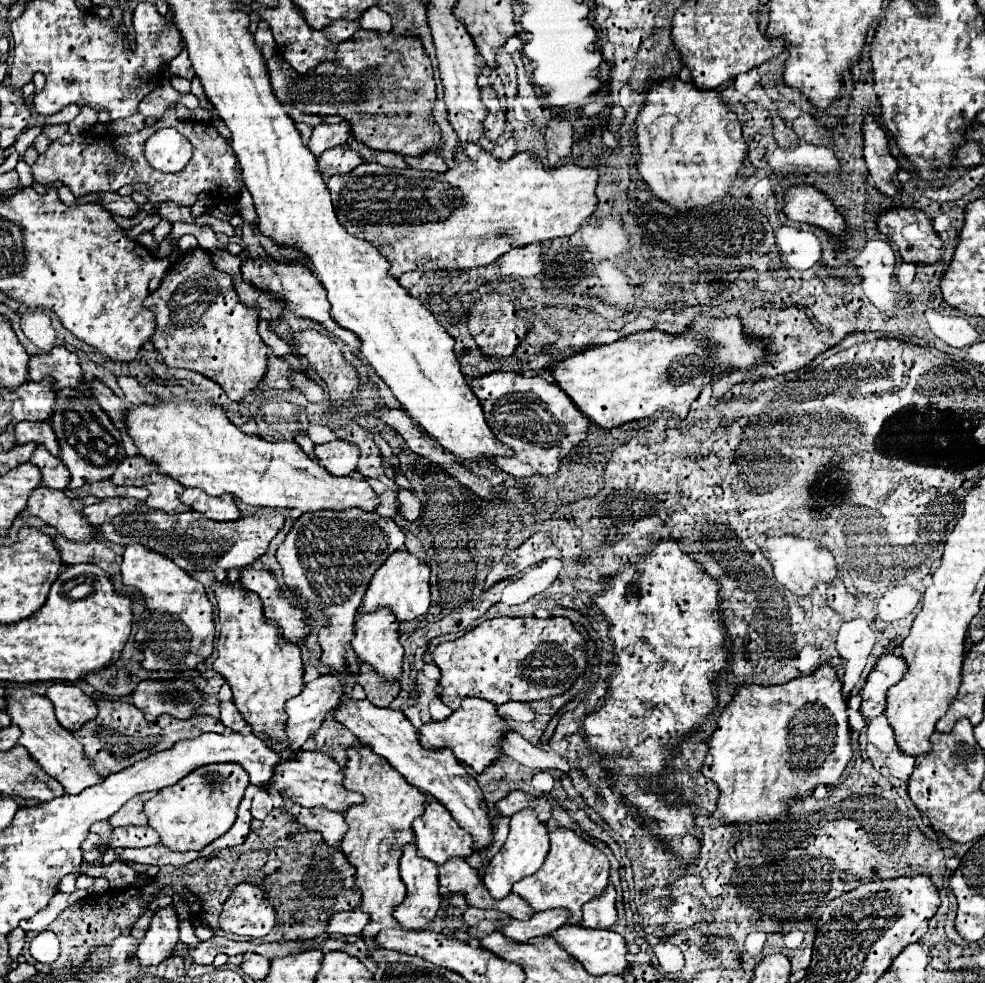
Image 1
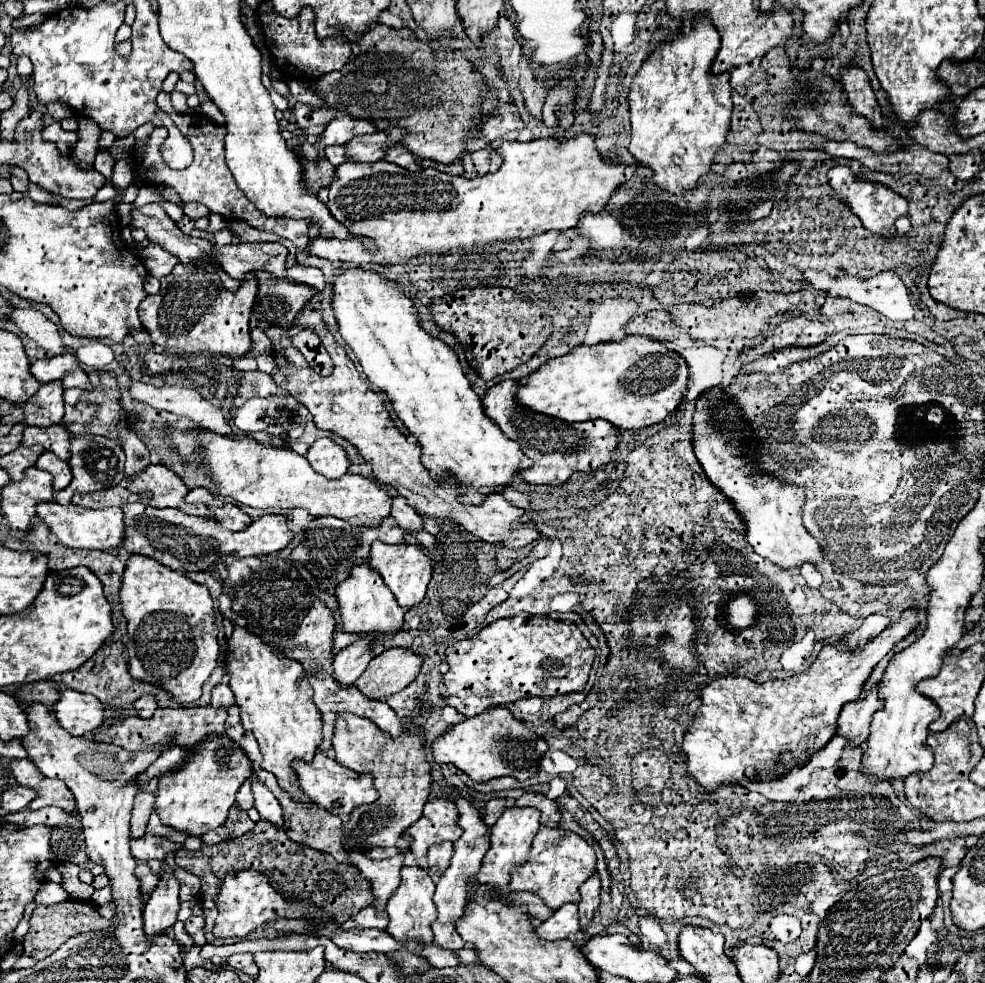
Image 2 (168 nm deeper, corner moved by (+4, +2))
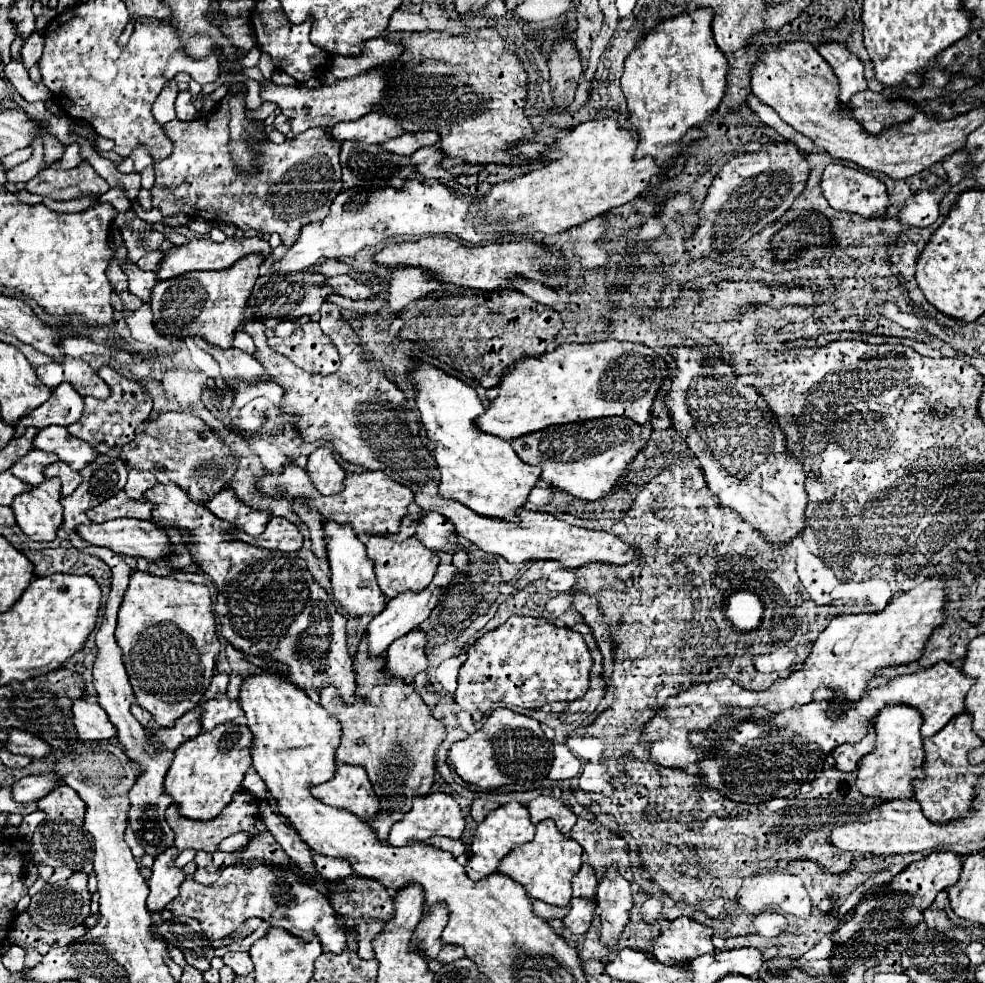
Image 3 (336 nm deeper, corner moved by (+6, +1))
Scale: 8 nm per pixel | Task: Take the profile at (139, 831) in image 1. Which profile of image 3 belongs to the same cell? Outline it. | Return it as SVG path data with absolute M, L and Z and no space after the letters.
M238 789L234 795L232 795L232 803L226 805L226 809L222 809L222 813L210 821L194 821L194 819L188 819L188 817L182 817L178 813L178 807L170 805L166 809L166 821L168 825L172 827L172 831L176 833L176 847L180 851L184 849L202 849L202 851L208 851L208 853L214 853L220 845L222 839L234 835L234 833L248 833L248 837L256 837L260 831L256 829L256 823L260 821L260 799L250 795L246 789Z

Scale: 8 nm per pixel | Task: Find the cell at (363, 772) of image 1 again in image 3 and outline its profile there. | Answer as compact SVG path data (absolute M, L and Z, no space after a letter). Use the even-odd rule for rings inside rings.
M363 635L358 647L356 647L356 655L354 655L354 671L356 671L356 679L358 679L358 701L354 705L346 705L340 697L334 695L334 687L320 689L320 705L324 709L328 709L338 719L338 723L342 725L342 743L336 751L338 761L348 763L348 765L364 767L376 795L380 799L388 799L388 803L390 803L390 805L382 807L376 821L368 821L370 827L378 833L380 841L386 841L388 831L392 827L392 825L386 825L386 823L398 821L402 813L410 811L410 805L412 805L414 797L424 797L424 795L430 793L430 787L434 783L434 773L436 773L434 755L436 755L438 745L446 739L446 727L432 715L430 707L422 701L418 691L408 681L404 681L400 677L384 675L384 669L386 669L384 655L382 657L370 657L367 640ZM390 707L396 707L396 711L392 713Z

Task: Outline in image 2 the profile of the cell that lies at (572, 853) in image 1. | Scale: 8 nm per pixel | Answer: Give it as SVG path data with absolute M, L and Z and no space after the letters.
M540 826L538 834L534 838L528 862L512 872L512 880L506 888L506 892L520 892L520 890L532 892L548 908L558 910L562 904L568 904L568 902L578 904L580 902L578 888L594 872L596 872L596 854L584 838L580 838L578 834L574 834L570 830Z

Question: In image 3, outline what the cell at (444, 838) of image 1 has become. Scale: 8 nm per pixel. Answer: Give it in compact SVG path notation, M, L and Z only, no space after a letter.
M438 791L438 793L430 793L426 797L420 797L420 799L416 797L412 801L412 809L398 823L392 825L386 843L394 845L394 847L402 847L402 845L408 845L414 841L426 841L432 835L444 835L450 839L460 839L464 825L466 823L464 823L464 817L462 817L462 811L460 811L460 805L456 803L456 799L452 795Z

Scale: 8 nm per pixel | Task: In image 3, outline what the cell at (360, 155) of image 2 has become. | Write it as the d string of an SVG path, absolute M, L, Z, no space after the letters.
M420 131L420 133L404 133L396 139L390 139L386 143L382 143L382 147L390 153L398 153L398 155L412 155L414 151L422 149L422 147L430 147L438 141L438 133L430 133L430 131Z

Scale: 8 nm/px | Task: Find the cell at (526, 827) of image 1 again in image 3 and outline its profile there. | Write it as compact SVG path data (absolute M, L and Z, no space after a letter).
M510 801L506 805L500 805L498 809L490 811L490 815L486 815L486 819L482 823L478 823L478 829L472 837L472 845L470 845L470 859L464 867L466 875L474 881L480 881L484 877L488 877L490 873L496 871L498 863L516 847L522 843L528 843L534 839L534 825L530 821L528 809L518 803L518 801Z

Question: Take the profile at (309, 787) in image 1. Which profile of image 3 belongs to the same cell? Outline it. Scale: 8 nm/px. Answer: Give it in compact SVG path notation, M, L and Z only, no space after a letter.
M338 763L334 779L316 785L310 791L326 805L344 807L360 819L374 819L380 809L380 799L362 767Z

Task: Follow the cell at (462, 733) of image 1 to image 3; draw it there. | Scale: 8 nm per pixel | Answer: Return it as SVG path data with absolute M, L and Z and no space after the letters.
M494 709L482 729L478 729L468 739L454 743L448 753L448 763L454 765L456 773L466 783L478 785L484 791L510 783L534 789L542 779L548 777L552 759L552 741L546 739L540 723L510 709Z

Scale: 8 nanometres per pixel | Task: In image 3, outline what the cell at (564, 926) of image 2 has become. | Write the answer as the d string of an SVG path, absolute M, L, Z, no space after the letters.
M572 899L572 909L564 917L564 927L570 929L570 933L586 933L592 925L596 911L596 901L586 901L586 899Z

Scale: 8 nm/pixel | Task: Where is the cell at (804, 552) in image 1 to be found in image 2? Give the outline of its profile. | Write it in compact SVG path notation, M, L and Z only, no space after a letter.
M712 388L712 392L704 392L700 396L694 412L696 458L702 464L708 480L718 486L742 514L746 524L746 538L756 554L766 556L780 568L798 568L804 562L820 564L822 548L802 524L800 508L804 504L804 490L756 472L750 466L752 458L748 456L748 452L744 452L748 434L750 428L742 424L742 416L736 404L728 400L722 390Z

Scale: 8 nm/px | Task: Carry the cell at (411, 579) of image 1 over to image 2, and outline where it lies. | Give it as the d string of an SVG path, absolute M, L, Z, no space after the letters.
M374 542L372 552L370 552L370 566L372 566L372 570L376 570L384 578L384 584L392 590L396 602L402 608L410 610L422 602L422 598L426 594L426 586L428 586L430 576L432 576L432 564L420 546Z

